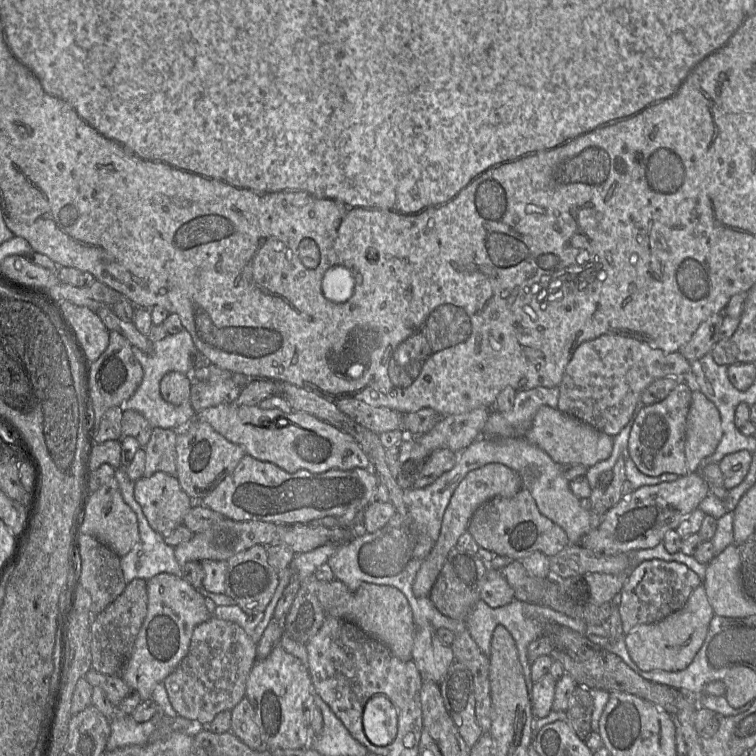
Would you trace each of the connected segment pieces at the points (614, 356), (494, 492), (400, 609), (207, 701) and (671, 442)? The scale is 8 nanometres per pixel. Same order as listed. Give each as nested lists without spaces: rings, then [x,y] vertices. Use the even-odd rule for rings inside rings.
[[[601,335],[593,340],[583,342],[573,352],[558,385],[559,396],[556,408],[598,431],[614,437],[630,421],[636,407],[642,404],[642,392],[654,380],[664,377],[678,377],[690,371],[690,362],[679,351],[667,353],[633,338]]]
[[[489,463],[472,470],[459,481],[445,500],[437,539],[415,575],[412,590],[416,597],[428,597],[447,553],[450,549],[455,548],[458,537],[466,531],[468,520],[475,510],[495,497],[513,497],[521,488],[522,480],[519,474],[497,463]]]
[[[315,579],[315,593],[327,616],[345,619],[357,625],[363,632],[384,644],[391,653],[402,661],[412,660],[412,646],[415,624],[405,596],[395,587],[361,583],[355,590],[349,589],[341,581],[319,581]]]
[[[212,616],[196,626],[187,655],[164,680],[175,711],[202,725],[208,725],[222,711],[231,711],[245,696],[249,673],[257,661],[256,647],[257,643],[233,622]]]
[[[679,382],[660,402],[640,408],[630,431],[627,454],[637,469],[648,476],[664,473],[679,477],[689,473],[685,457],[686,419],[691,404],[692,391]]]

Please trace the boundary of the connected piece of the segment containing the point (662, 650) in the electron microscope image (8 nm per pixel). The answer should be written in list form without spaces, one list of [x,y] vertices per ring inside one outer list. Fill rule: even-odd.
[[[701,584],[695,588],[681,609],[658,622],[639,625],[624,635],[627,651],[634,663],[643,671],[683,670],[692,662],[703,645],[713,616],[713,609]]]

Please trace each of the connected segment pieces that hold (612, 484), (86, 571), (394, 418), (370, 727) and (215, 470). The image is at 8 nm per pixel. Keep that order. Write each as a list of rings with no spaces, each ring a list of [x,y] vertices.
[[[620,456],[613,469],[603,472],[595,488],[591,489],[590,500],[590,529],[594,530],[601,524],[606,512],[621,499],[621,488],[626,480],[625,456]]]
[[[81,534],[81,585],[92,598],[91,614],[100,614],[121,595],[127,583],[121,568],[121,557],[98,538]]]
[[[341,398],[334,402],[339,411],[377,435],[402,429],[403,414],[390,408],[370,406],[355,398]]]
[[[384,695],[371,697],[362,710],[362,727],[367,739],[376,746],[392,742],[397,732],[397,712]]]
[[[194,418],[178,430],[176,442],[176,477],[181,488],[194,500],[200,502],[236,468],[246,455],[244,448],[232,443],[218,433],[208,422]]]

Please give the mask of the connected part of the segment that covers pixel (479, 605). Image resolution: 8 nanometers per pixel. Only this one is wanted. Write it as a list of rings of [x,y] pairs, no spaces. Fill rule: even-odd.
[[[513,599],[511,602],[499,607],[490,607],[481,601],[477,601],[466,617],[466,630],[469,632],[480,651],[485,656],[489,657],[493,630],[496,626],[503,626],[510,633],[515,642],[522,668],[526,668],[526,665],[529,665],[527,647],[542,634],[543,627],[548,622],[566,626],[582,634],[585,634],[587,627],[584,621],[574,619],[549,607]]]

